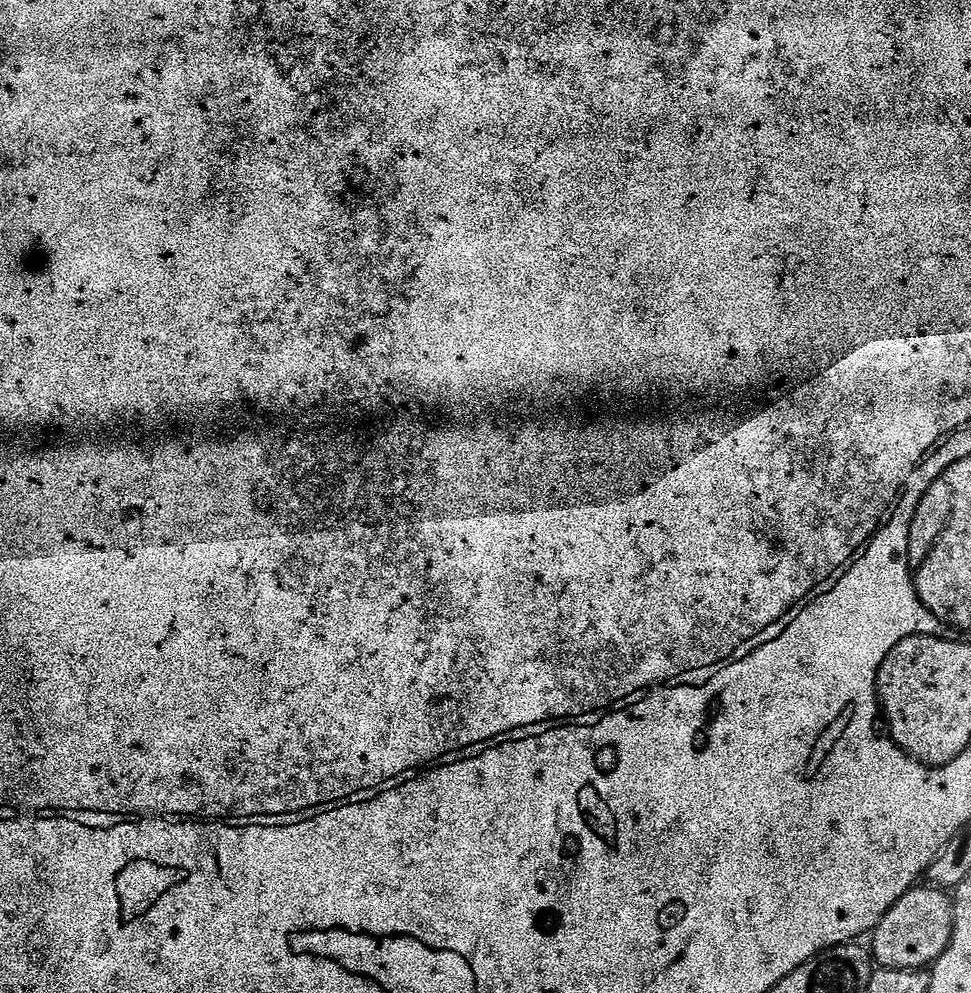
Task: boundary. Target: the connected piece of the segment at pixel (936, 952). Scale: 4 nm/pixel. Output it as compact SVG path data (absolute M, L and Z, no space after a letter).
M917 886L898 898L871 933L870 951L875 963L882 968L927 969L948 949L952 941L952 913L954 900L939 886Z

